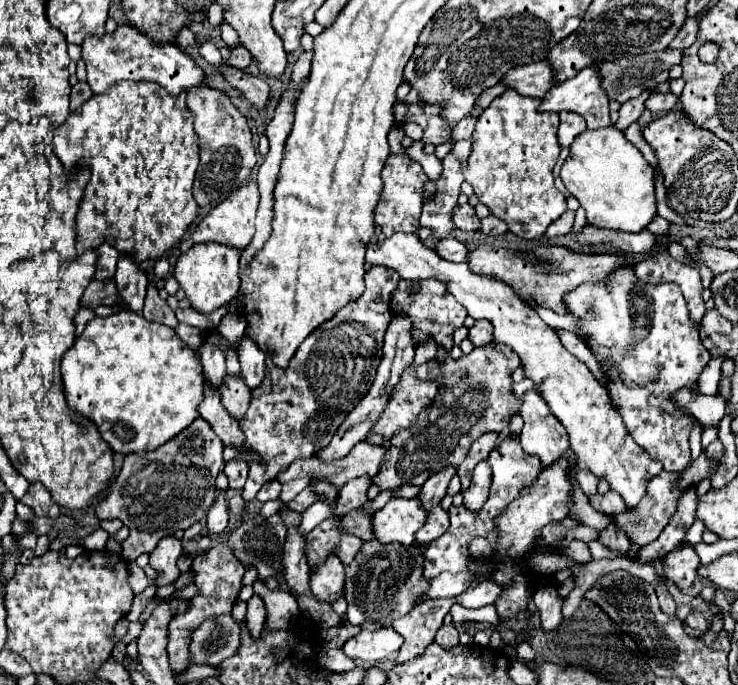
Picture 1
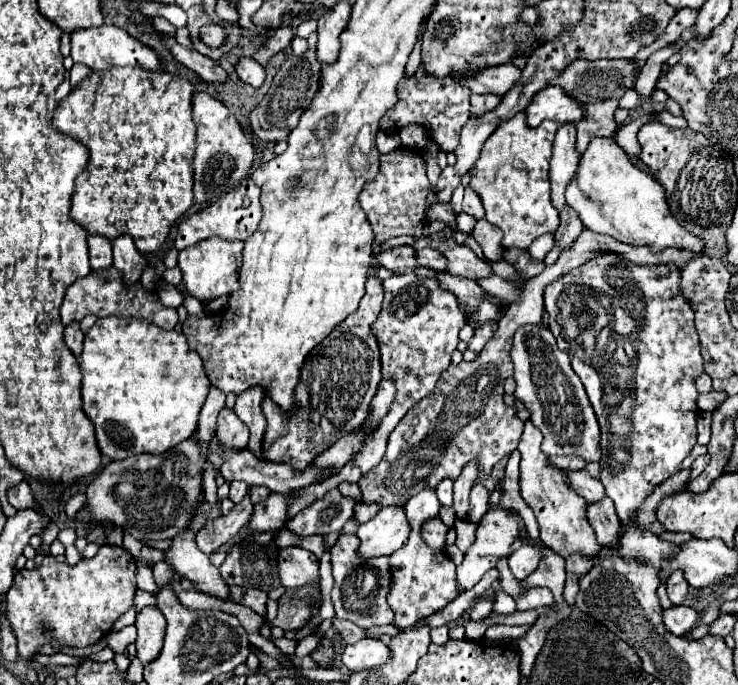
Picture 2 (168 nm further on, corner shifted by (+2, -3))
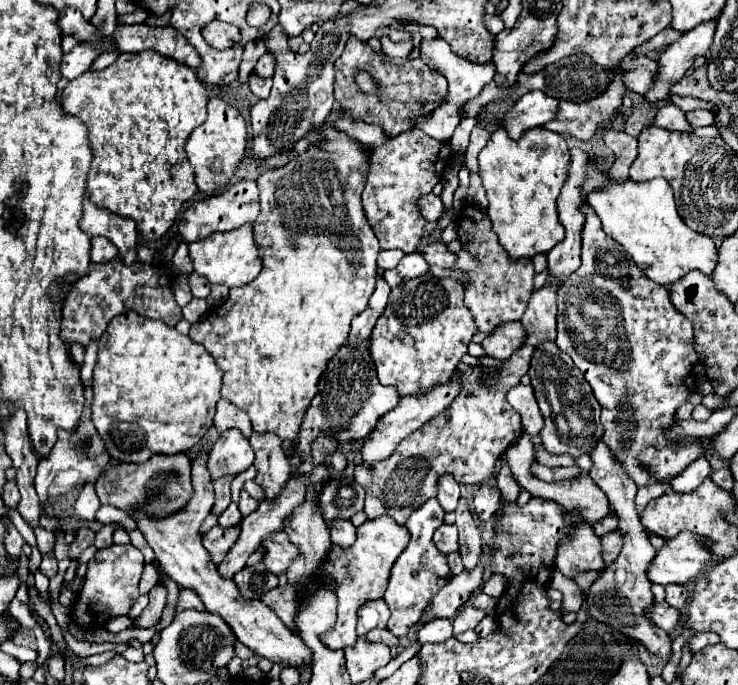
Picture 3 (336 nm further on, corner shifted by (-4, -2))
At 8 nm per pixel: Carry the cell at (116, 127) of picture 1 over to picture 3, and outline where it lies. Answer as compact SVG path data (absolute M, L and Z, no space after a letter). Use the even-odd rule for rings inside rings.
M156 50L120 54L108 68L100 72L88 70L70 80L62 90L62 108L78 116L90 130L90 148L94 154L88 172L90 200L118 216L132 218L144 240L162 238L174 224L182 204L198 192L192 166L184 152L184 142L190 132L206 120L206 104L208 90L194 70L172 58L160 56Z

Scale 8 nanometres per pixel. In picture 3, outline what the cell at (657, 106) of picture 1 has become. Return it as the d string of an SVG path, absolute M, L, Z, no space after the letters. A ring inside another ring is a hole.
M696 110L696 112L688 112L686 120L690 122L690 126L698 128L698 126L714 126L714 112L708 110Z

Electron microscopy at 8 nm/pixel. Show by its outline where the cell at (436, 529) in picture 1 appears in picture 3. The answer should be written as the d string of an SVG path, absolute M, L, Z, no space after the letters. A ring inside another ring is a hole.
M442 524L434 534L434 544L442 554L458 552L458 528Z

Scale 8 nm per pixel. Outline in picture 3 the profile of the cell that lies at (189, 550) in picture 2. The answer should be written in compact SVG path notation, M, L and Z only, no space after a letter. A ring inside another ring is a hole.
M200 454L194 464L192 464L192 498L188 504L180 510L174 512L172 516L166 516L166 520L156 520L150 516L144 516L142 512L134 512L132 520L136 522L136 528L144 534L148 546L152 546L156 554L156 562L160 568L178 584L184 588L194 590L200 600L204 602L208 612L216 612L218 616L224 618L224 622L236 632L236 638L250 648L256 656L266 658L274 664L280 664L284 668L302 668L302 666L312 666L312 652L310 648L300 640L298 634L294 634L278 616L272 612L268 606L264 606L260 600L246 600L238 592L238 586L234 580L226 580L218 574L216 564L210 562L208 552L202 546L202 536L198 534L200 524L204 518L210 514L210 508L214 504L214 490L212 490L212 478L210 472L206 470L206 454Z

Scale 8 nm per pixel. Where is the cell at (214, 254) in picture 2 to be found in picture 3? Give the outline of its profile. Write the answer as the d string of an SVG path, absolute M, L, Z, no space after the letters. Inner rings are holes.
M244 224L244 228L236 228L232 232L216 232L204 240L192 242L190 258L194 262L194 272L208 278L210 284L226 284L226 286L246 286L260 272L260 252L254 242L252 224Z

